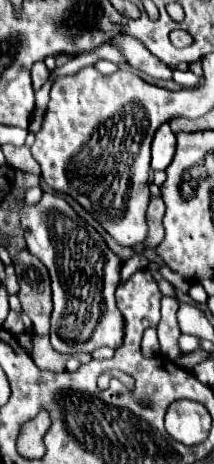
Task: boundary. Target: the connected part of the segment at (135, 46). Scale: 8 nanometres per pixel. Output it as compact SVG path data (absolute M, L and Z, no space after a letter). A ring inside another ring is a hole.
M123 33L123 37L117 37L115 41L111 41L125 57L127 65L131 65L133 69L139 69L151 77L159 77L159 79L171 79L171 67L163 65L141 41L137 41L135 37Z

